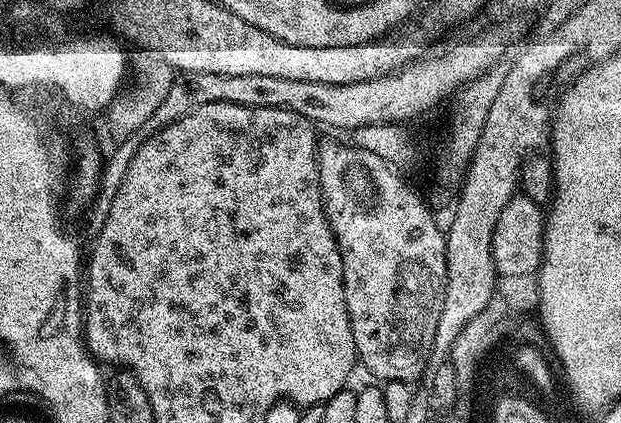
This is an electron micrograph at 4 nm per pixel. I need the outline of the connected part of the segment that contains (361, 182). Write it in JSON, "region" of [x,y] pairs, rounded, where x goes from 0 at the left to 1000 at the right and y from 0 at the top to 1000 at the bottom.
{"region":[[[517,333],[512,345],[512,362],[509,366],[509,385],[512,388],[512,407],[515,409],[515,452],[519,454],[519,473],[522,475],[522,499],[525,501],[525,520],[531,530],[531,539],[538,548],[541,560],[541,574],[544,577],[544,596],[551,605],[551,662],[554,664],[554,707],[557,709],[557,728],[560,730],[560,754],[567,768],[567,783],[570,785],[570,813],[573,816],[573,844],[581,868],[588,865],[602,891],[612,894],[605,898],[617,898],[618,903],[655,903],[659,908],[668,905],[668,894],[675,889],[681,875],[686,875],[689,865],[689,835],[696,820],[696,806],[699,804],[699,773],[705,768],[705,745],[712,740],[712,709],[718,700],[718,577],[715,574],[717,546],[712,534],[696,518],[696,506],[689,499],[688,487],[681,473],[636,411],[633,395],[628,385],[618,376],[610,374],[596,352],[580,345],[559,345],[554,336],[522,336]]]}

